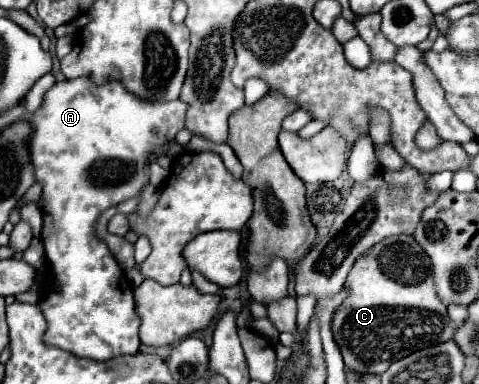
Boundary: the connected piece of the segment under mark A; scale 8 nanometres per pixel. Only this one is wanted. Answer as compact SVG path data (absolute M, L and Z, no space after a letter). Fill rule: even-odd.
M80 77L56 83L46 93L42 107L28 115L34 127L28 145L36 181L44 185L42 243L54 276L52 293L36 303L48 323L46 345L94 361L134 355L140 349L140 319L134 309L132 285L126 285L106 243L96 239L94 223L104 209L140 193L148 183L146 159L150 151L172 141L184 129L184 113L186 105L180 99L148 103L128 93L120 81L96 87Z

